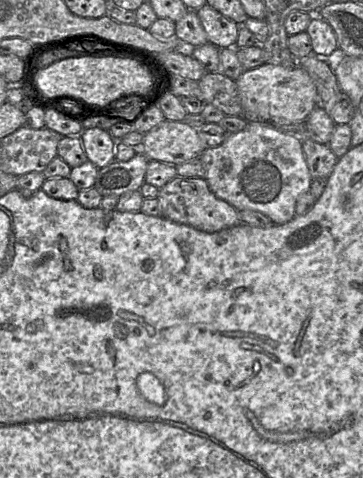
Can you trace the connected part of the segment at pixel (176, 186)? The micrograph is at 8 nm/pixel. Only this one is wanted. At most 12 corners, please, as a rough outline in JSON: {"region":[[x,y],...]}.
{"region":[[205,178],[159,189],[163,217],[204,232],[241,223]]}

